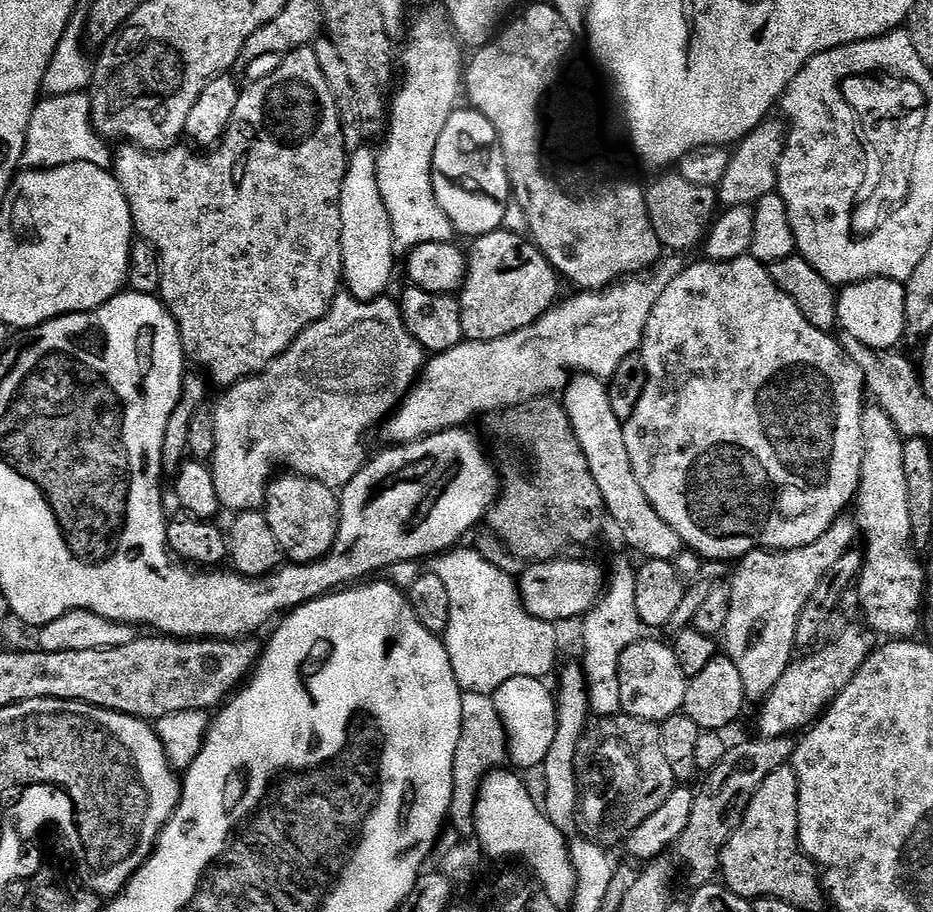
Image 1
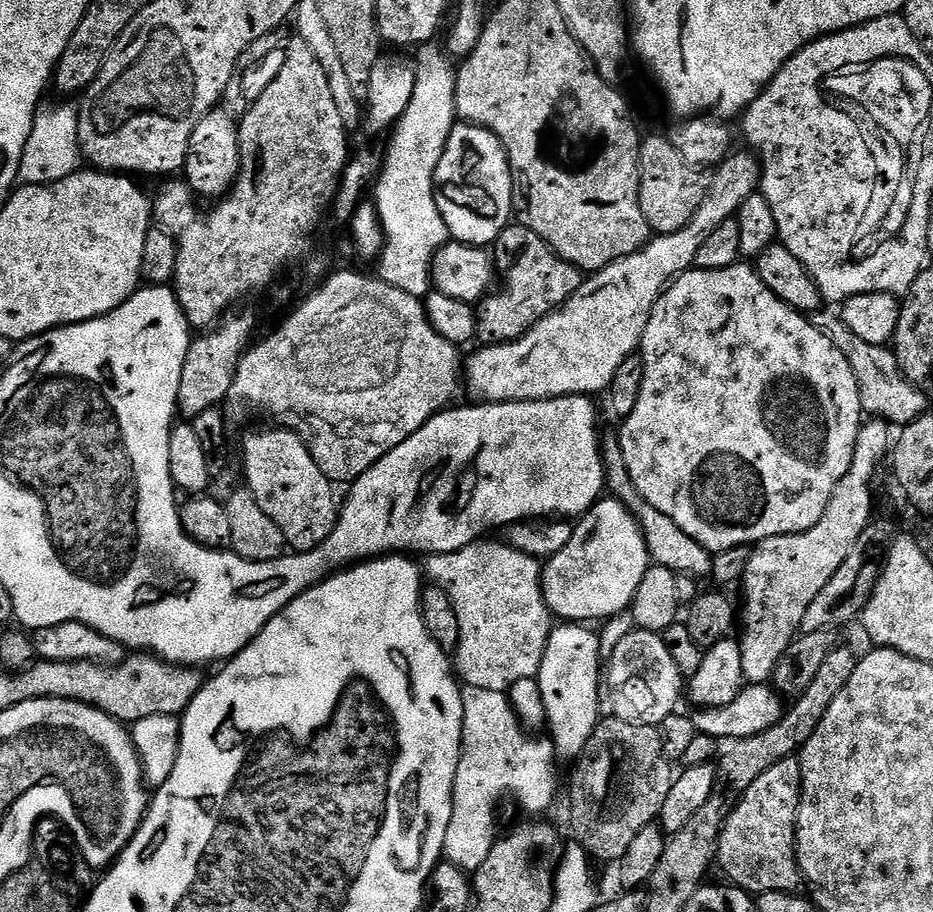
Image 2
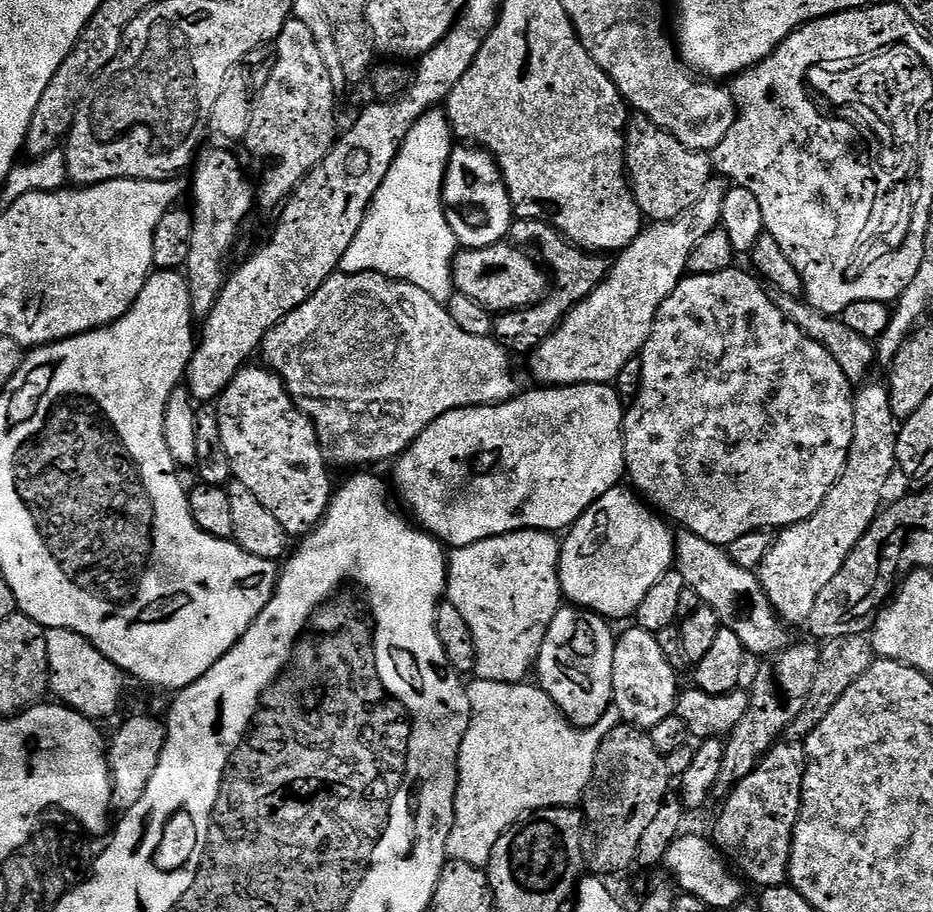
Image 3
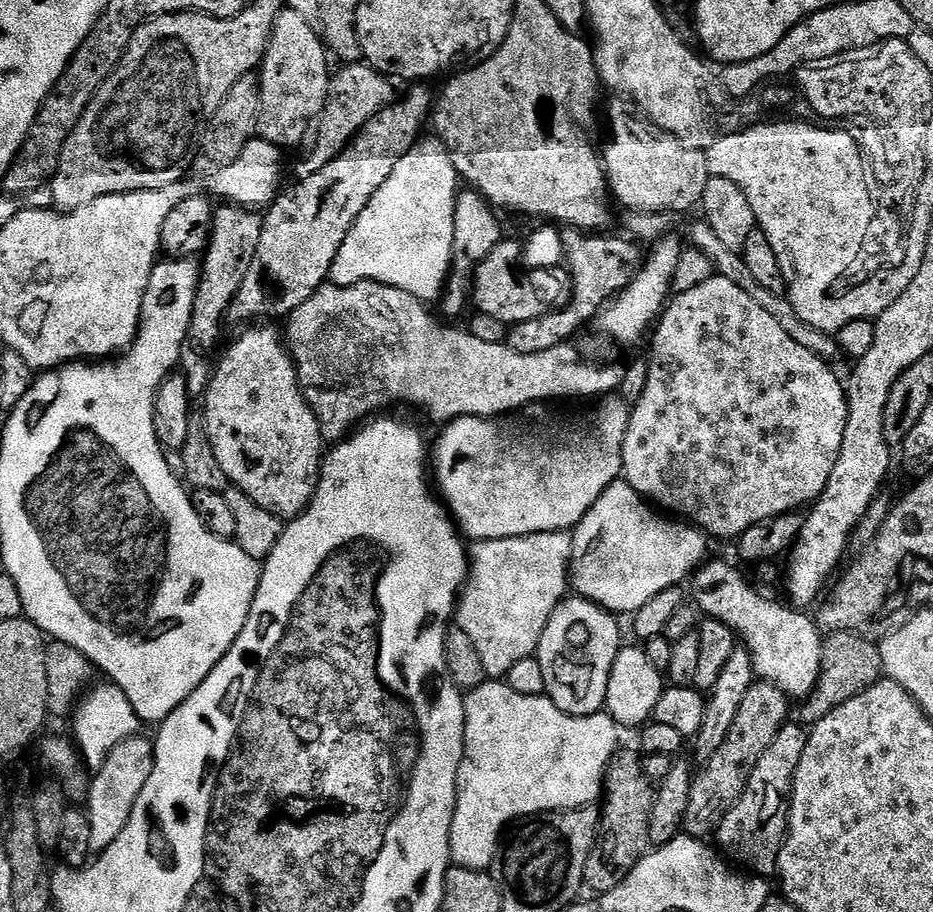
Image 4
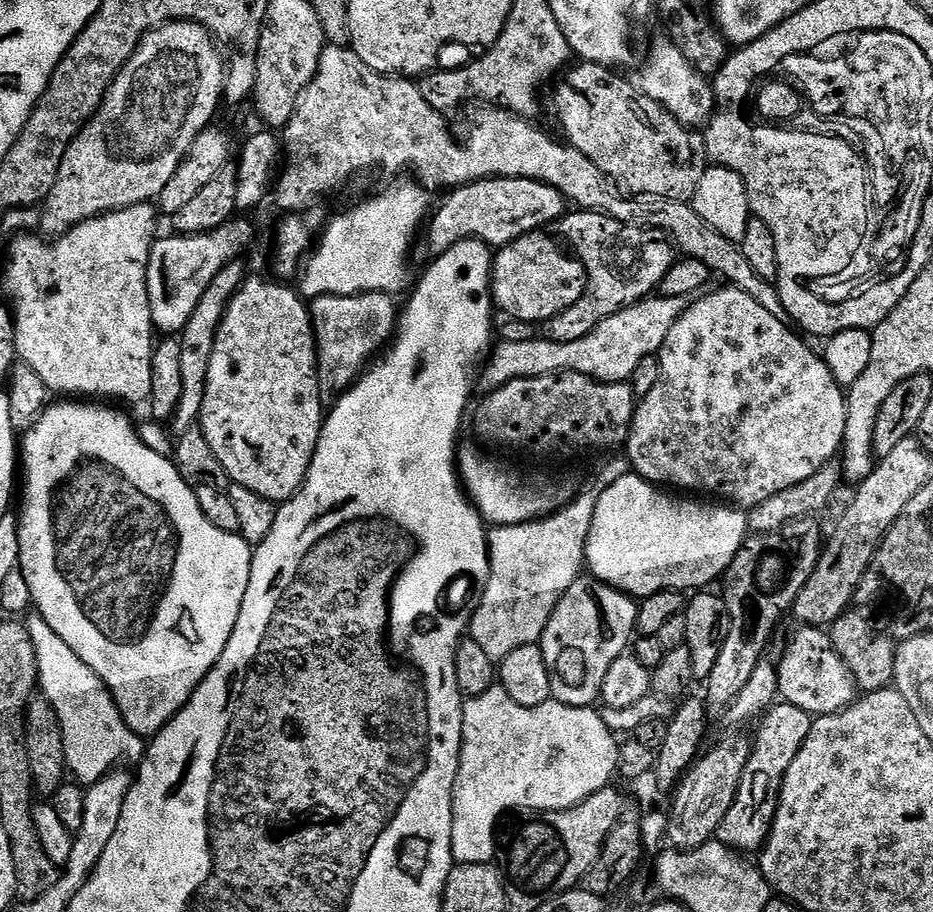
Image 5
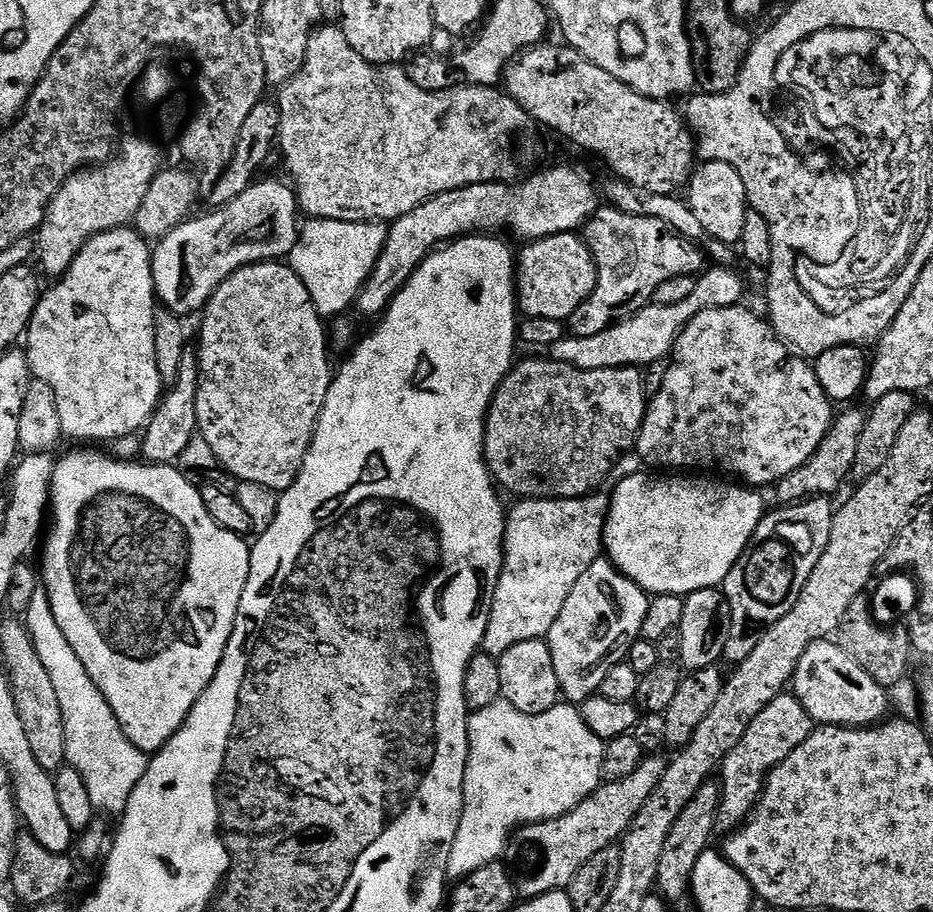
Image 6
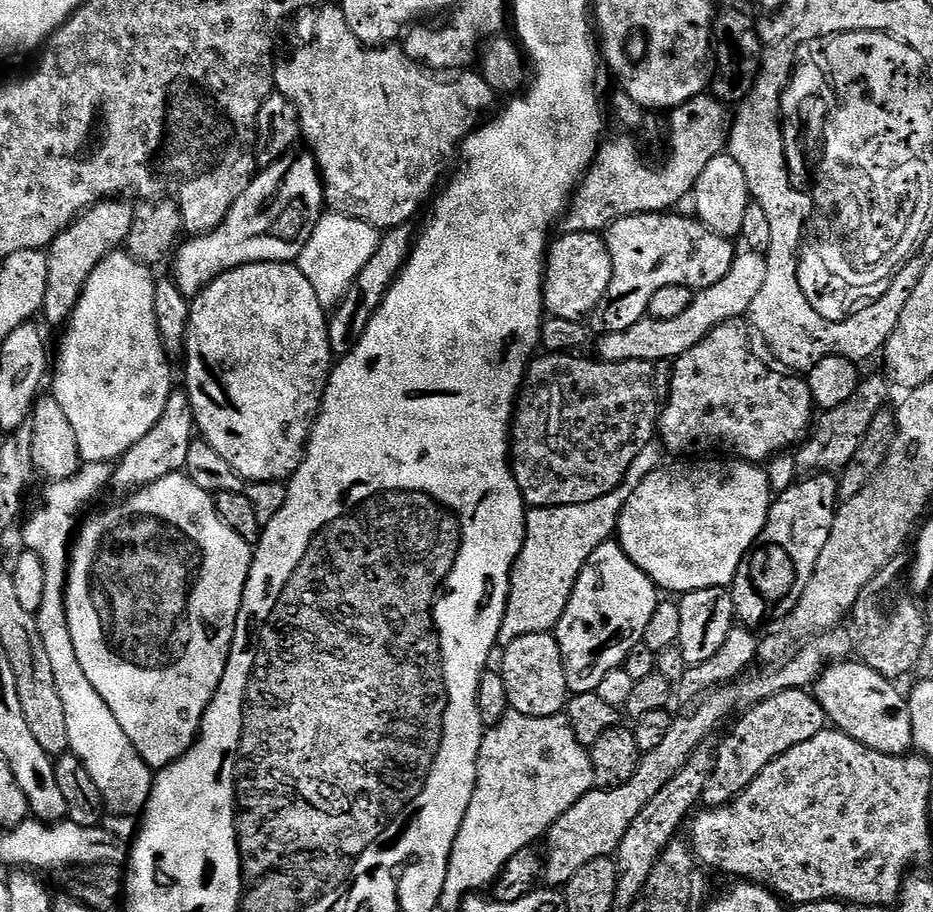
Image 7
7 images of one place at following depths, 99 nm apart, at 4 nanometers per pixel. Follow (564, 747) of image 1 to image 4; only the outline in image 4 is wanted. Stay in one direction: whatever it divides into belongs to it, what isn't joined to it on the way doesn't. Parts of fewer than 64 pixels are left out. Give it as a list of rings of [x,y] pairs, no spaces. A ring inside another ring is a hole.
[[[565,598],[552,612],[550,622],[546,622],[546,630],[542,630],[534,659],[542,666],[545,693],[548,699],[553,700],[563,712],[568,712],[571,716],[589,716],[604,708],[610,670],[622,647],[620,636],[616,633],[616,624],[611,619],[615,620],[608,609],[593,604],[591,600]]]

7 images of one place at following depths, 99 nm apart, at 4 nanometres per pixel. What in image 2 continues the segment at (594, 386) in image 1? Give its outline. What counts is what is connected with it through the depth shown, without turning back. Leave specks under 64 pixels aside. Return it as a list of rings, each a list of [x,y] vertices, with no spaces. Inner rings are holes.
[[[605,435],[602,440],[602,455],[604,458],[604,474],[606,477],[606,488],[615,499],[635,517],[636,524],[639,525],[643,533],[645,546],[653,565],[669,568],[670,571],[682,576],[693,578],[707,577],[712,570],[712,556],[701,546],[695,544],[666,514],[654,510],[640,494],[638,494],[628,471],[626,470],[626,460],[622,458],[619,439],[615,435]]]

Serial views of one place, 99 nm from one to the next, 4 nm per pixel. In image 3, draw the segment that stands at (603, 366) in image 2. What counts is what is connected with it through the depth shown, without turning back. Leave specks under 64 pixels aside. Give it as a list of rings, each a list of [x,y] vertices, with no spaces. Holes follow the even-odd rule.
[[[713,175],[690,210],[673,220],[649,223],[641,230],[638,238],[615,257],[616,264],[614,260],[603,282],[584,301],[575,304],[550,338],[530,353],[537,385],[612,384],[615,376],[639,357],[662,302],[688,272],[694,246],[721,227],[722,202],[729,189],[729,181]]]

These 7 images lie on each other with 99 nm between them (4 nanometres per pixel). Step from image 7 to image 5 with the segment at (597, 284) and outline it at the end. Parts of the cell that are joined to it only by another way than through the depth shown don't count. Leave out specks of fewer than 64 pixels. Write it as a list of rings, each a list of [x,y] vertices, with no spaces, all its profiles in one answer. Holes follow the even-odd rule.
[[[547,231],[522,234],[495,253],[492,261],[492,299],[505,317],[525,320],[537,326],[553,320],[562,310],[574,306],[588,285],[584,263],[563,252]]]

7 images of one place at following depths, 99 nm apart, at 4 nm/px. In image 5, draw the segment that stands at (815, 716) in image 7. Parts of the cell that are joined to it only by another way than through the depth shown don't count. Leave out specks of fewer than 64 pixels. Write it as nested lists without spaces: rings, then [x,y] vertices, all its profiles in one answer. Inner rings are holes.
[[[783,702],[773,704],[763,715],[758,724],[760,733],[754,736],[750,762],[744,771],[736,801],[734,806],[730,806],[726,818],[722,818],[718,833],[721,844],[735,848],[741,854],[752,854],[748,853],[752,851],[755,853],[767,844],[780,806],[780,791],[790,770],[790,762],[798,758],[798,750],[802,750],[810,734],[813,719],[806,710],[798,710],[798,706]]]

